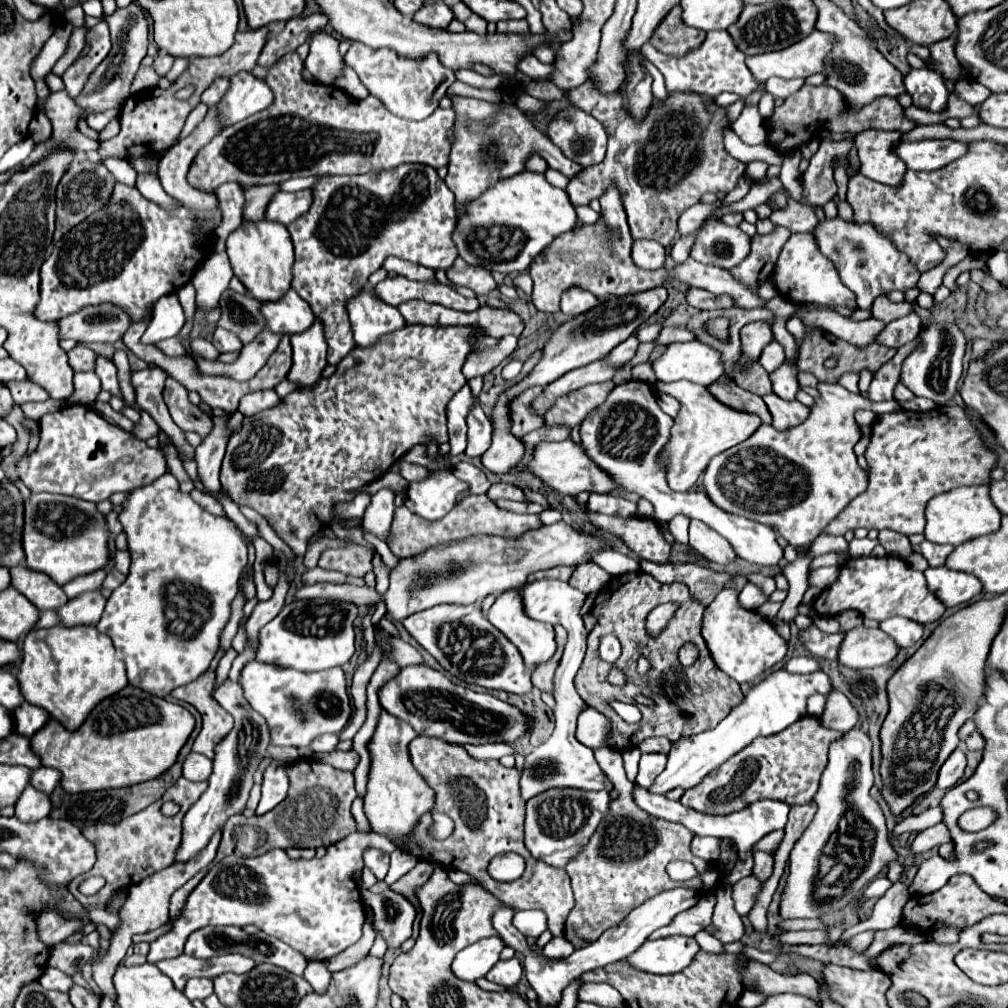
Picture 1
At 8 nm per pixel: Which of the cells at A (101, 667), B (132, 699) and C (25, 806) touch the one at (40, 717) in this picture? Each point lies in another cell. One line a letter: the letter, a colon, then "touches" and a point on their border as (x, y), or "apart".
A: touches (39, 706)
B: touches (40, 729)
C: apart

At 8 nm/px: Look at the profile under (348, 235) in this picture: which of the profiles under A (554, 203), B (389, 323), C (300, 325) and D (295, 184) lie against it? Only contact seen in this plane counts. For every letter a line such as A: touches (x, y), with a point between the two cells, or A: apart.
A: touches (454, 231)
B: touches (348, 315)
C: touches (305, 301)
D: touches (315, 182)

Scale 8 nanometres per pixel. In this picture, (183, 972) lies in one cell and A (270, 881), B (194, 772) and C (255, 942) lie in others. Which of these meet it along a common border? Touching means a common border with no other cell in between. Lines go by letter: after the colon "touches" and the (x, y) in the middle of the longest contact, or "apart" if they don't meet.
A: touches (168, 958)
B: apart
C: touches (220, 955)

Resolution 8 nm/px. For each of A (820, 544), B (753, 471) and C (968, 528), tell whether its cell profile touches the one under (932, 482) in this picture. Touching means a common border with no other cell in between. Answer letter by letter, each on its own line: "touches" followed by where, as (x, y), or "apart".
A: touches (833, 534)
B: touches (847, 504)
C: touches (943, 492)

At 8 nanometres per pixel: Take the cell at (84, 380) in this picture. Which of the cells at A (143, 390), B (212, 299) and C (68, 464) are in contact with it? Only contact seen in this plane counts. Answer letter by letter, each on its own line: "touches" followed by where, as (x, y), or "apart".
A: apart
B: apart
C: touches (78, 404)

